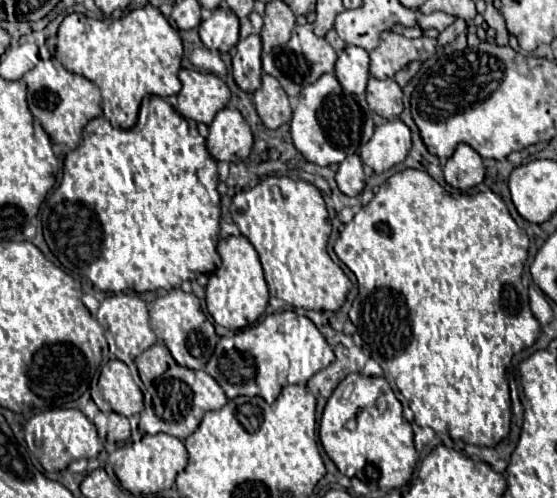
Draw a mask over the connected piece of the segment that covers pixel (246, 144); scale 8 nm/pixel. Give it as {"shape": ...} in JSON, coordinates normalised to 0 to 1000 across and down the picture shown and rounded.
{"shape":[[[400,217],[390,225],[375,253],[372,297],[386,321],[433,325],[447,313],[454,293],[454,269],[440,237],[422,217]]]}

